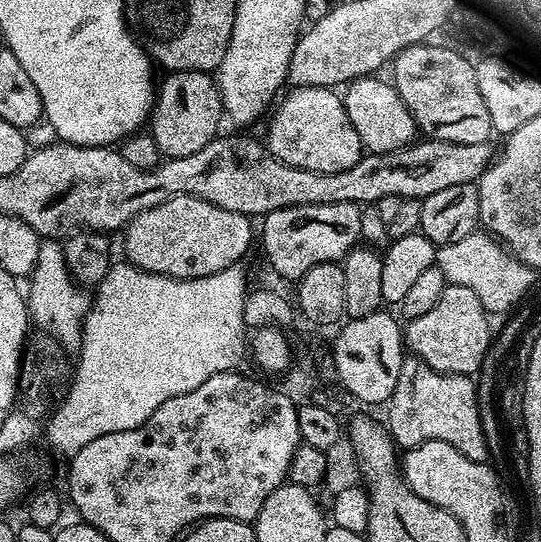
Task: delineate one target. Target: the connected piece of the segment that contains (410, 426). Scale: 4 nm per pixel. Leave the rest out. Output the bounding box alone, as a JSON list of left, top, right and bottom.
[388,356,490,462]

